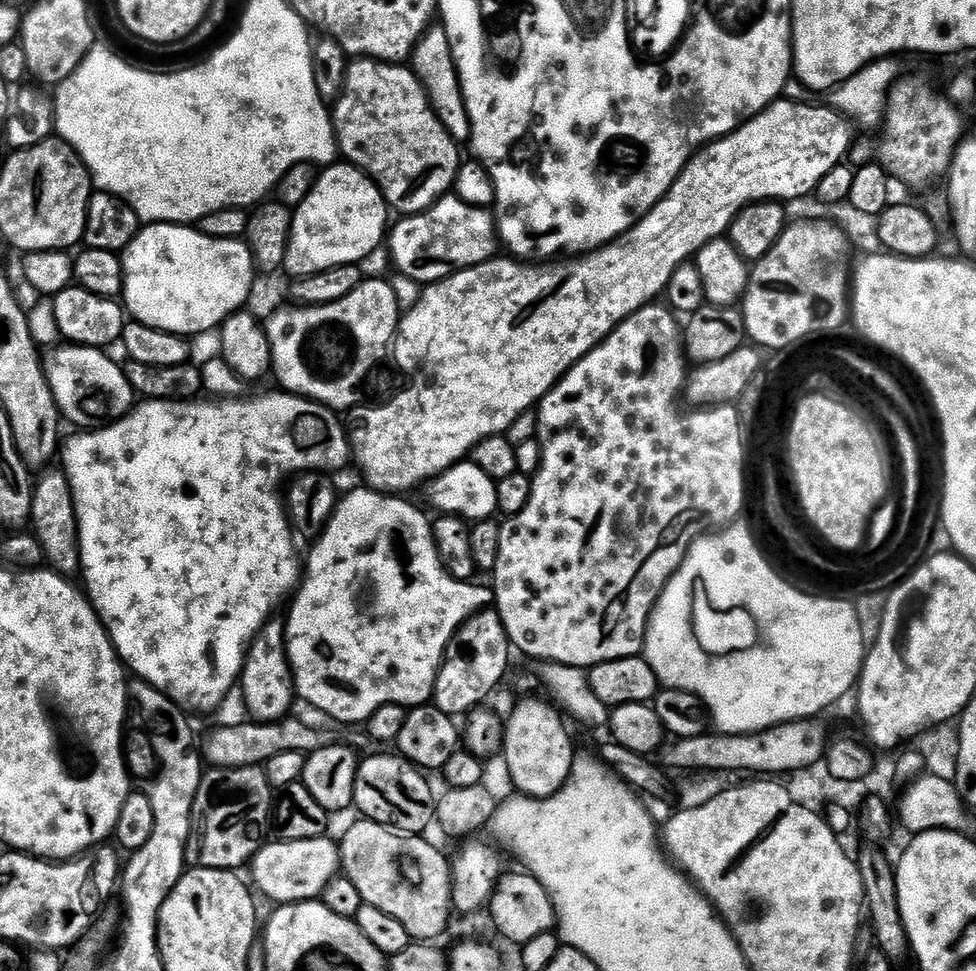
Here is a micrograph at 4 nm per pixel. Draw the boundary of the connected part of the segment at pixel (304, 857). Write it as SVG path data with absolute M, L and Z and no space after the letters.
M323 836L322 838L306 838L305 840L286 840L283 838L277 839L277 844L273 842L265 843L264 847L252 857L250 861L250 869L252 868L252 880L256 883L256 888L268 900L273 900L273 905L279 906L281 904L302 904L305 900L316 900L323 897L326 886L333 880L341 871L340 866L340 845L335 839Z

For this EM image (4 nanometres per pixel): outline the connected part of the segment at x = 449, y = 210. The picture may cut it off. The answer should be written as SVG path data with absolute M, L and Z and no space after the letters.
M455 194L443 196L437 200L431 208L425 212L405 215L400 221L395 221L390 232L390 244L392 240L392 260L401 277L416 280L421 286L439 284L441 280L452 275L461 268L473 268L482 262L493 259L498 249L498 221L489 209L475 208L466 202L462 202Z

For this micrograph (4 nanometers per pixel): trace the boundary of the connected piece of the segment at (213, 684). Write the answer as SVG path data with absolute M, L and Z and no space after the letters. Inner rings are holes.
M275 390L269 396L260 396L257 400L244 400L240 398L224 398L219 402L208 402L212 404L200 404L201 402L193 402L191 400L150 400L145 399L139 403L136 408L128 413L122 420L117 420L107 426L97 427L95 430L84 430L76 436L72 441L65 443L62 448L62 457L64 456L63 471L67 472L68 480L72 483L72 493L76 502L76 517L80 523L80 568L84 572L84 584L86 595L92 602L101 620L104 622L105 628L108 629L109 636L112 637L112 643L116 645L116 652L119 653L120 659L133 673L137 672L141 676L143 683L152 688L156 688L163 695L166 695L182 708L188 714L194 712L212 712L228 695L232 692L232 687L237 687L238 681L244 671L244 662L248 655L249 647L253 640L260 635L260 629L268 623L272 612L284 599L287 601L293 595L294 589L299 585L302 579L302 560L296 557L296 544L292 541L294 537L294 528L290 523L290 517L286 511L285 501L282 499L282 488L280 492L279 484L284 479L295 477L297 474L305 472L319 472L321 474L337 474L348 464L348 459L353 459L354 448L350 443L350 432L344 429L344 424L339 420L337 413L331 408L327 408L325 404L318 404L315 400L307 400L304 396L294 396L291 392L283 390ZM191 640L213 640L213 644L188 644Z

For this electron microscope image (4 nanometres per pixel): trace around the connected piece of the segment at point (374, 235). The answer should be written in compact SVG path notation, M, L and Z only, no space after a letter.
M336 162L331 167L325 167L316 177L314 190L306 198L306 202L295 209L292 217L292 242L288 247L287 271L292 271L291 275L299 278L313 276L331 268L341 268L347 264L359 265L360 260L379 250L383 240L385 243L390 232L388 212L390 213L390 205L383 189L368 173L347 162Z

